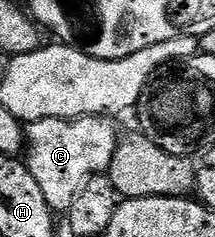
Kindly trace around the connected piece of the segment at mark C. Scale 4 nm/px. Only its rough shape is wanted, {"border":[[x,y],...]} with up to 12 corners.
{"border":[[109,116],[31,122],[26,162],[66,213],[105,174],[120,135]]}

